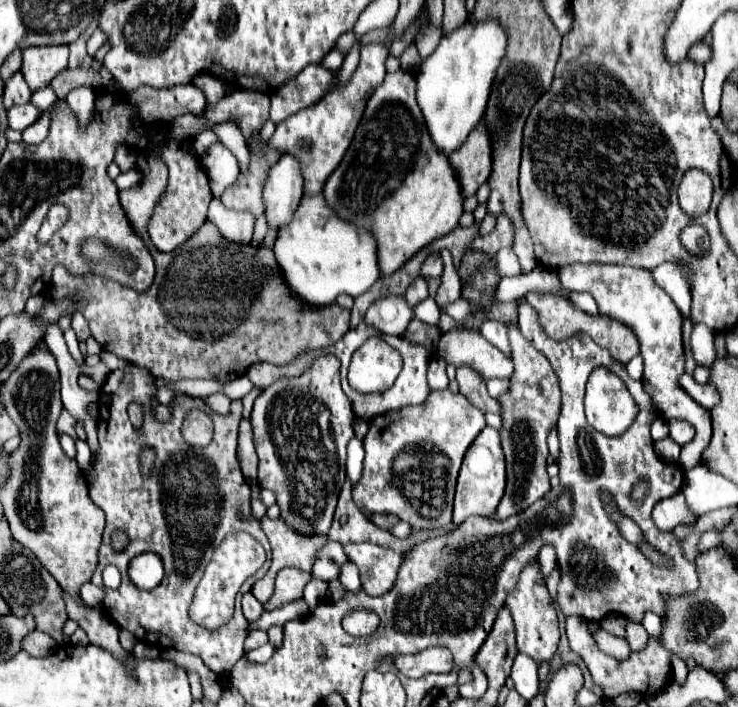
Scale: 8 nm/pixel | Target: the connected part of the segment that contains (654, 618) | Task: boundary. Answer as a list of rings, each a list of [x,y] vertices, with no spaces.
[[[651,611],[646,612],[642,620],[642,624],[649,637],[659,639],[661,635],[661,620],[655,613]]]

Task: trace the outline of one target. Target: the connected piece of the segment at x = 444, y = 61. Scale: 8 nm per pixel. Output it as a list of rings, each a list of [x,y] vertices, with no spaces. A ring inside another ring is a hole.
[[[497,23],[457,27],[441,37],[437,49],[421,63],[417,73],[417,103],[437,151],[449,157],[457,151],[485,113],[489,87],[505,51],[505,31]]]

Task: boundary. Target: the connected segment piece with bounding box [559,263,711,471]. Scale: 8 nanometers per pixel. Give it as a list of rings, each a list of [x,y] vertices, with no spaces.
[[[573,263],[567,267],[559,269],[559,277],[565,289],[569,291],[589,291],[597,305],[601,307],[603,315],[609,315],[621,323],[625,323],[627,327],[633,329],[633,333],[637,335],[639,343],[641,343],[641,357],[645,363],[645,373],[643,373],[643,387],[649,393],[659,417],[663,417],[665,421],[671,419],[683,419],[689,421],[695,427],[695,437],[693,441],[683,445],[681,448],[679,463],[683,465],[683,469],[691,469],[699,463],[703,449],[709,445],[711,441],[711,415],[705,407],[701,407],[697,401],[693,401],[693,397],[689,397],[689,393],[679,385],[679,377],[685,373],[685,349],[683,349],[683,335],[681,335],[681,327],[683,327],[683,315],[677,311],[677,305],[669,299],[669,295],[665,295],[665,291],[661,291],[661,287],[657,287],[653,275],[649,269],[641,269],[641,267],[629,267],[629,265],[603,265],[603,263]]]

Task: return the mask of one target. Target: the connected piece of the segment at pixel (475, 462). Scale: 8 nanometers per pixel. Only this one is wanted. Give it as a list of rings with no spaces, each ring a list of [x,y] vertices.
[[[485,427],[481,435],[471,443],[469,451],[465,453],[459,479],[457,479],[457,493],[455,493],[455,507],[453,507],[453,523],[463,523],[471,515],[491,515],[499,505],[503,491],[505,491],[505,455],[499,447],[499,431],[493,427]]]

